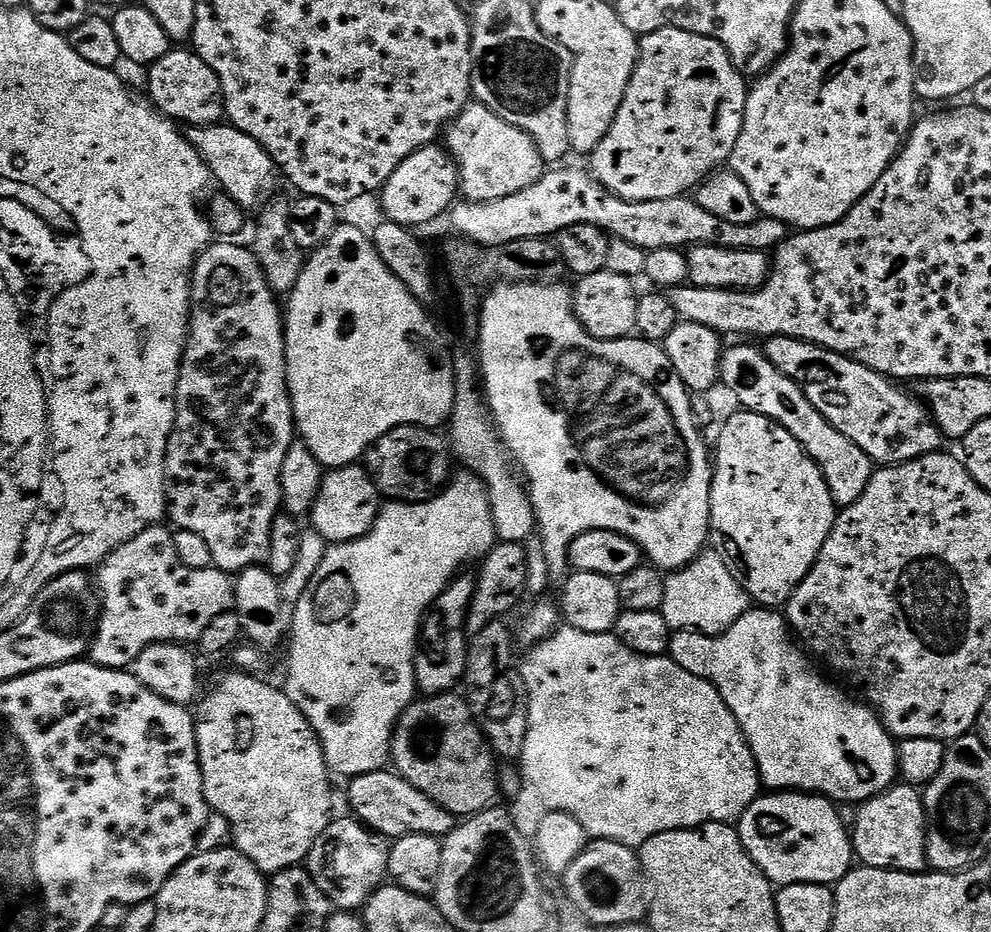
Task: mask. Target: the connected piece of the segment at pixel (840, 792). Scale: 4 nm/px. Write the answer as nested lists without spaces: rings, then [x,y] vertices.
[[[756,606],[742,614],[742,618],[738,618],[738,622],[734,622],[734,626],[721,636],[672,632],[667,655],[675,664],[682,666],[682,670],[710,682],[718,694],[722,694],[722,702],[726,702],[734,718],[738,718],[738,726],[754,754],[760,783],[765,789],[807,792],[814,796],[827,796],[840,806],[859,806],[897,783],[900,770],[897,741],[867,703],[851,700],[842,689],[823,680],[812,669],[813,661],[805,655],[801,645],[794,640],[792,644],[791,639],[787,619],[779,611]]]

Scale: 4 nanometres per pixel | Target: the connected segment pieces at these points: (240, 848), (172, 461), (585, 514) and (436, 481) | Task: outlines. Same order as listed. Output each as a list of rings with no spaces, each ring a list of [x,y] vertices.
[[[228,670],[228,673],[216,684],[216,689],[205,698],[199,701],[200,709],[195,709],[194,719],[196,722],[196,745],[200,755],[200,769],[202,770],[202,782],[204,783],[204,797],[209,809],[216,812],[232,827],[232,840],[236,851],[241,852],[244,857],[251,862],[259,872],[271,874],[281,872],[287,868],[294,868],[303,865],[307,861],[310,850],[314,842],[318,842],[318,834],[326,830],[326,826],[331,824],[334,819],[332,813],[332,784],[328,764],[324,760],[324,751],[320,745],[320,739],[316,737],[316,732],[310,726],[310,722],[300,713],[298,706],[283,687],[267,684],[260,680],[259,675],[249,674],[239,670]]]
[[[213,242],[201,252],[200,257],[196,260],[196,265],[192,267],[192,309],[188,311],[188,339],[184,341],[184,357],[180,359],[180,377],[178,378],[178,386],[176,387],[176,424],[172,427],[172,433],[168,439],[166,446],[166,458],[164,459],[164,489],[168,495],[168,510],[166,513],[167,519],[181,532],[193,532],[198,534],[198,538],[203,538],[206,546],[210,546],[210,554],[212,555],[212,563],[217,568],[221,568],[223,572],[229,574],[239,574],[247,568],[254,568],[263,565],[270,554],[270,534],[272,533],[272,523],[282,508],[282,486],[280,485],[280,471],[282,470],[282,462],[286,458],[286,450],[290,450],[290,446],[294,442],[294,437],[297,435],[296,419],[292,413],[292,396],[288,392],[288,375],[286,374],[286,358],[284,357],[284,330],[282,327],[282,308],[278,303],[278,298],[273,293],[266,278],[262,274],[262,266],[256,261],[256,256],[251,250],[251,247],[244,248],[240,242]]]
[[[537,282],[534,284],[497,283],[497,288],[483,297],[478,309],[480,334],[478,345],[478,368],[482,373],[482,391],[486,397],[489,412],[498,435],[511,459],[520,463],[519,471],[524,471],[526,491],[534,506],[536,532],[545,550],[546,563],[551,579],[563,581],[569,575],[568,547],[574,538],[590,530],[610,530],[621,532],[640,547],[647,563],[659,568],[661,573],[676,572],[685,568],[691,560],[705,551],[710,540],[710,494],[712,493],[712,469],[714,467],[710,448],[704,445],[704,436],[696,425],[698,414],[692,409],[693,397],[687,386],[678,378],[670,366],[670,358],[663,347],[656,342],[617,342],[615,340],[596,340],[578,322],[572,309],[572,293],[560,282]]]
[[[403,424],[382,434],[382,438],[373,442],[362,457],[362,466],[370,474],[381,497],[392,502],[423,502],[428,497],[436,495],[447,485],[453,475],[452,464],[454,465],[454,460],[450,455],[450,445],[447,439],[439,431],[419,424]]]

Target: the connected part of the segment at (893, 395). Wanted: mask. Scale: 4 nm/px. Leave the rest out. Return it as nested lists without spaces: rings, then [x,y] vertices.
[[[773,336],[763,345],[764,357],[778,369],[786,378],[790,378],[806,394],[806,398],[820,411],[822,418],[830,422],[854,446],[862,446],[871,458],[873,465],[891,466],[905,464],[917,460],[920,456],[929,456],[932,452],[939,452],[942,448],[940,428],[932,420],[932,413],[924,406],[919,395],[907,392],[907,387],[901,386],[897,381],[884,376],[880,372],[868,368],[859,360],[843,352],[832,352],[817,344],[807,344],[804,340],[795,340],[792,336]]]

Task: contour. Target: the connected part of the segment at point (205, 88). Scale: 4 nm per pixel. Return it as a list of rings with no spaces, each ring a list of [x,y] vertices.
[[[173,50],[158,58],[158,62],[147,65],[147,99],[161,116],[180,126],[205,128],[208,124],[221,123],[225,119],[222,82],[218,82],[218,74],[214,74],[214,70],[202,62],[195,50],[187,51]]]

